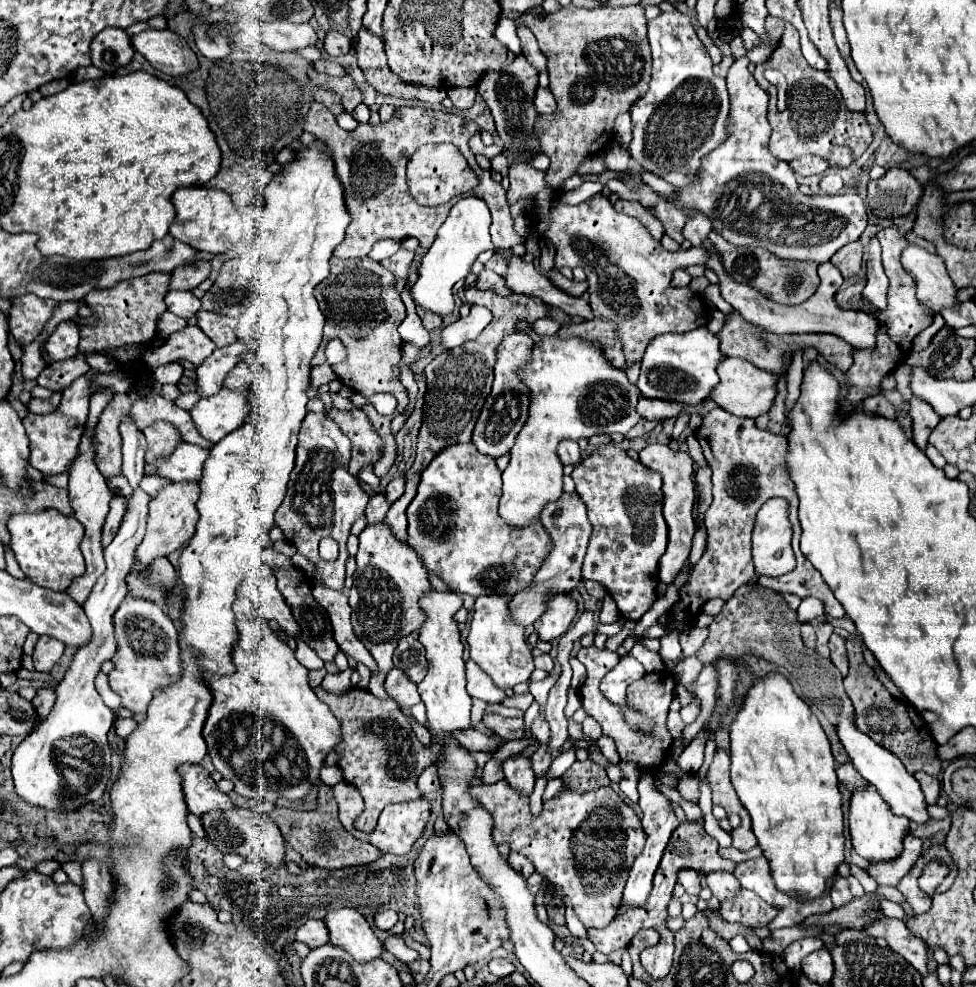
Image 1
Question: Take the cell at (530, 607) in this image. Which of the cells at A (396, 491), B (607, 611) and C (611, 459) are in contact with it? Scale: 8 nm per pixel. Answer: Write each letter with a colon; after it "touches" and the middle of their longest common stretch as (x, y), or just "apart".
A: apart
B: apart
C: touches (591, 529)

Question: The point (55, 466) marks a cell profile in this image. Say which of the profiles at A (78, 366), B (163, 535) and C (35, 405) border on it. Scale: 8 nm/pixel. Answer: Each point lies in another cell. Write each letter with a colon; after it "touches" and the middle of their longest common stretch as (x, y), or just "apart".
A: touches (74, 380)
B: apart
C: touches (51, 411)

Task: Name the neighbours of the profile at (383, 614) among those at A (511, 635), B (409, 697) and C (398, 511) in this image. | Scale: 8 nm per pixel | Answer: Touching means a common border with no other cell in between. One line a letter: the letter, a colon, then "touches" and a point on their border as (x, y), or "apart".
A: apart
B: touches (385, 679)
C: touches (393, 533)

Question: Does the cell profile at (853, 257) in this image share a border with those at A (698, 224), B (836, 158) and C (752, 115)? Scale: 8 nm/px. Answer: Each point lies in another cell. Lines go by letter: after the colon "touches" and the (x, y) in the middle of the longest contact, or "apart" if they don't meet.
A: apart
B: apart
C: touches (841, 248)

